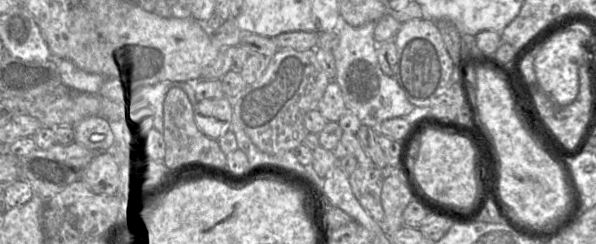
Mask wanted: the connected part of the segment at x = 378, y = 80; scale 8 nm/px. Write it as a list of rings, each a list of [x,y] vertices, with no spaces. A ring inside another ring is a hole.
[[[376,22],[359,27],[342,23],[337,29],[339,44],[332,50],[336,73],[333,81],[339,86],[347,109],[353,112],[363,125],[374,127],[377,124],[412,113],[414,107],[393,77],[380,68],[374,39]]]

